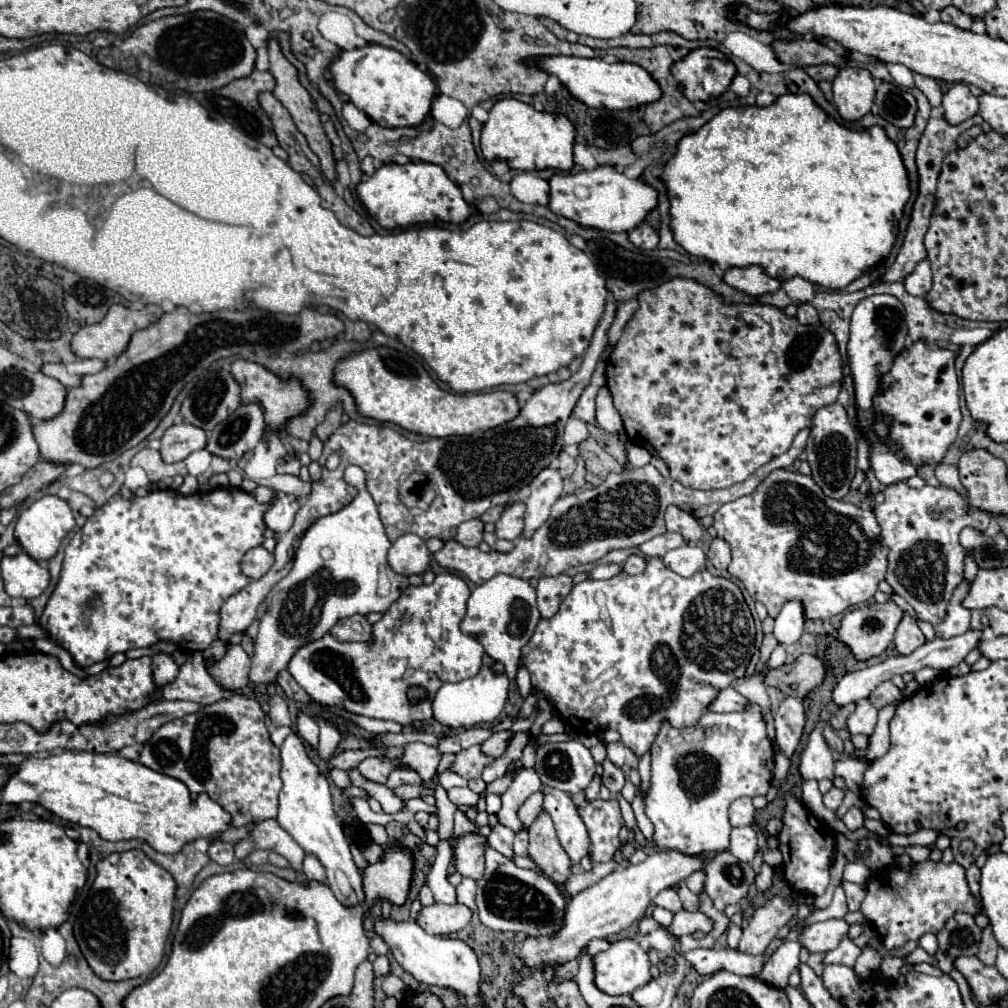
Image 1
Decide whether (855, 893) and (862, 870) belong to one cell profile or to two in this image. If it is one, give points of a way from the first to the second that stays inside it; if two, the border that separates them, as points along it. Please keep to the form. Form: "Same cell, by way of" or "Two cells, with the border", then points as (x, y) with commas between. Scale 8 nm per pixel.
Two cells, with the border (842, 879), (865, 886)

